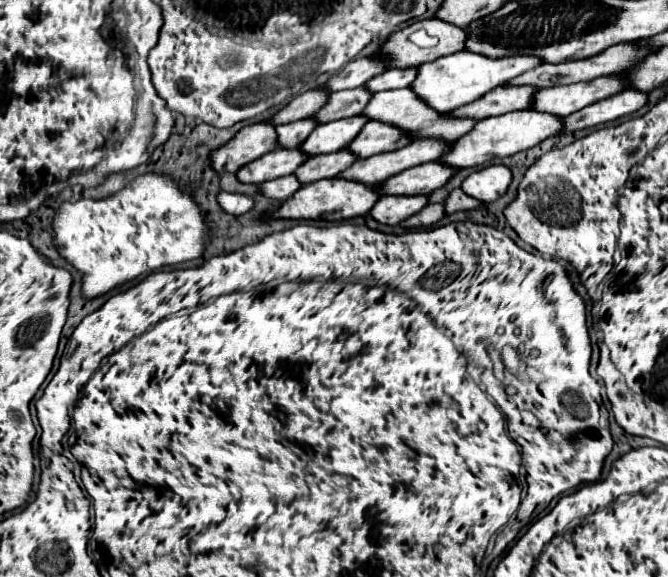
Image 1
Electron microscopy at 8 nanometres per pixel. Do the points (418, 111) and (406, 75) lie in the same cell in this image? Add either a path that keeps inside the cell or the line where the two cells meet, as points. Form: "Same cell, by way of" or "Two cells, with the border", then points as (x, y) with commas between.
Two cells, with the border (373, 94), (379, 93), (380, 91), (389, 91), (394, 89), (401, 89), (404, 87), (411, 87)

